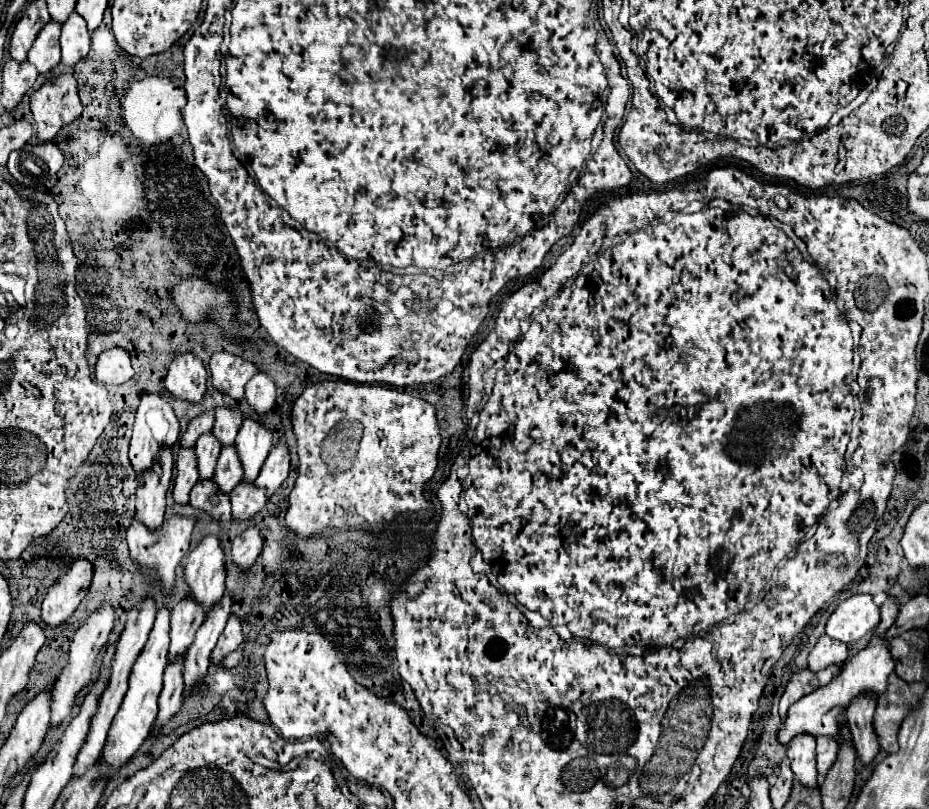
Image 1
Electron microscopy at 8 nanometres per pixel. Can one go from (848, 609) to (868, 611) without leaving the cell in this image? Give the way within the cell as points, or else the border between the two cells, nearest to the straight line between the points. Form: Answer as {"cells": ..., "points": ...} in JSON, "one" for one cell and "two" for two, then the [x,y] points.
{"cells":"one","points":[[858,606]]}

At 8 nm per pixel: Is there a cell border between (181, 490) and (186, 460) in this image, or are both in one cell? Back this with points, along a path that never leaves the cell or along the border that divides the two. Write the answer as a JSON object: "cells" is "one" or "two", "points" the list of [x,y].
{"cells":"one","points":[[184,475]]}

